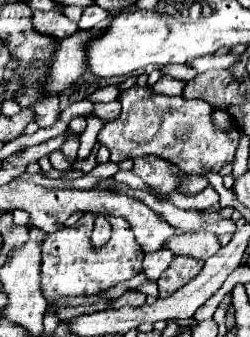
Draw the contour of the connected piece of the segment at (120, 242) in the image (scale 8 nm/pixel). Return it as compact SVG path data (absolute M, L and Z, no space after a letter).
M84 213L78 223L72 227L64 227L58 233L52 233L42 243L42 293L48 301L66 297L66 295L96 295L108 287L124 283L134 275L142 273L144 251L138 245L130 223L124 217L104 215L112 225L112 239L96 247L92 245L92 227L96 213Z

